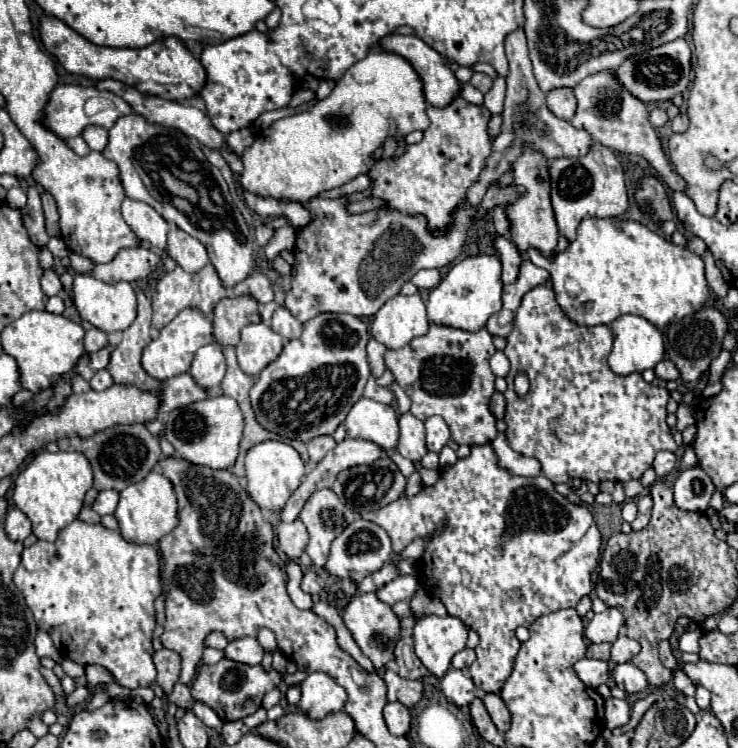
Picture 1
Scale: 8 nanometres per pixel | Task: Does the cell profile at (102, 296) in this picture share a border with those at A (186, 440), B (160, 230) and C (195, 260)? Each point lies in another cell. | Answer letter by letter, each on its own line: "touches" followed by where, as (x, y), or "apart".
A: apart
B: apart
C: apart

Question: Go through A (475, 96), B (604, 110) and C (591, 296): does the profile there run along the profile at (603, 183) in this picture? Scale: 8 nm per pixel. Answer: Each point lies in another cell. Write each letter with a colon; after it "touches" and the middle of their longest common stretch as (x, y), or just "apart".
A: apart
B: touches (608, 147)
C: touches (595, 218)

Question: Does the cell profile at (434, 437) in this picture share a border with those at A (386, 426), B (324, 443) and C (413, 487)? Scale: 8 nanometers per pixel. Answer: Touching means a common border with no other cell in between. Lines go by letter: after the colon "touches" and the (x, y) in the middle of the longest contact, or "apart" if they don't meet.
A: apart
B: apart
C: apart

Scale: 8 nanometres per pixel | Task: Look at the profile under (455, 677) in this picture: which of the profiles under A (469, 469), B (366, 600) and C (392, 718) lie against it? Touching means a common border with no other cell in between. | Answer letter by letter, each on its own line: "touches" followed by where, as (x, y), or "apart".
A: touches (473, 681)
B: apart
C: apart

